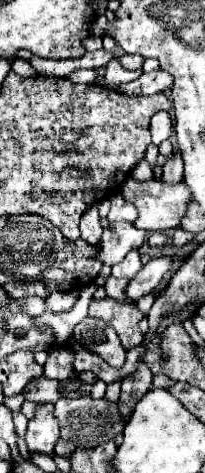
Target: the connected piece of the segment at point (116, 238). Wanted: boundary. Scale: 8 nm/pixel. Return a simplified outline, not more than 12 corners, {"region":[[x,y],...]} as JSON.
{"region":[[128,222],[102,232],[94,260],[120,264],[144,244],[146,232]]}

